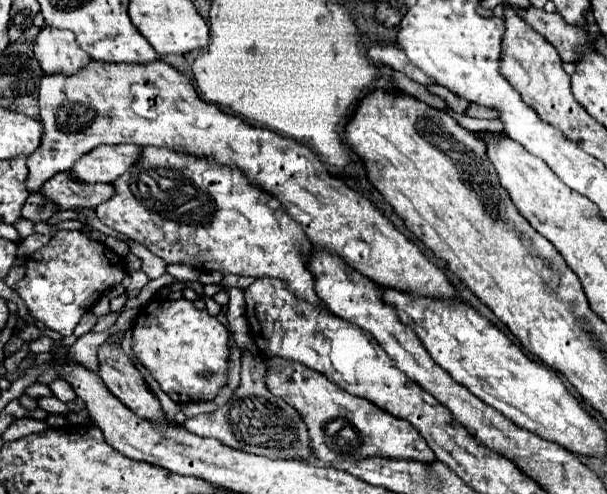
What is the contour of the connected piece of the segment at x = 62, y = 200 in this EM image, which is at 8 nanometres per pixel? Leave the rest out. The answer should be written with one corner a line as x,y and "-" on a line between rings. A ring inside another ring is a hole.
61,171
43,183
41,193
57,203
61,209
75,209
75,207
97,207
99,203
111,199
115,193
115,185
111,183
79,183
71,177
69,171

